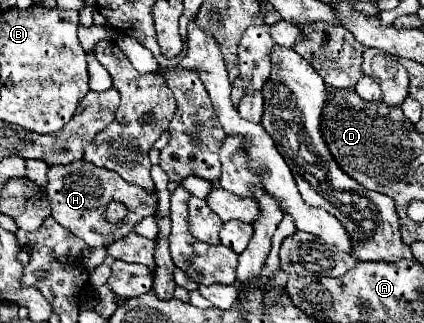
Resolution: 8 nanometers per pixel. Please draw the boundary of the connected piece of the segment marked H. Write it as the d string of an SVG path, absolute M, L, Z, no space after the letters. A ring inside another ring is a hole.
M83 159L69 165L51 165L47 171L45 191L51 205L51 217L59 225L65 225L75 237L83 239L89 247L109 247L113 241L123 239L127 233L133 231L133 225L137 221L153 215L153 203L157 201L157 195L149 195L147 191L133 187L113 171L95 167ZM111 201L119 201L129 209L121 225L109 225L107 219L101 217L105 215L105 209Z

